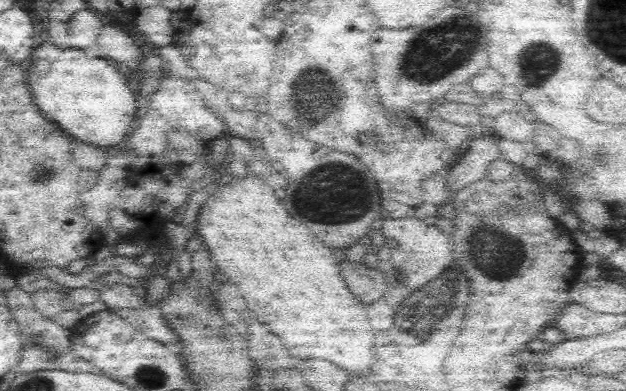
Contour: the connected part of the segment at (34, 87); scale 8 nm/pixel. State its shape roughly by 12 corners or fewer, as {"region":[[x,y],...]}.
{"region":[[38,41],[33,102],[74,139],[124,141],[126,77],[80,49]]}

